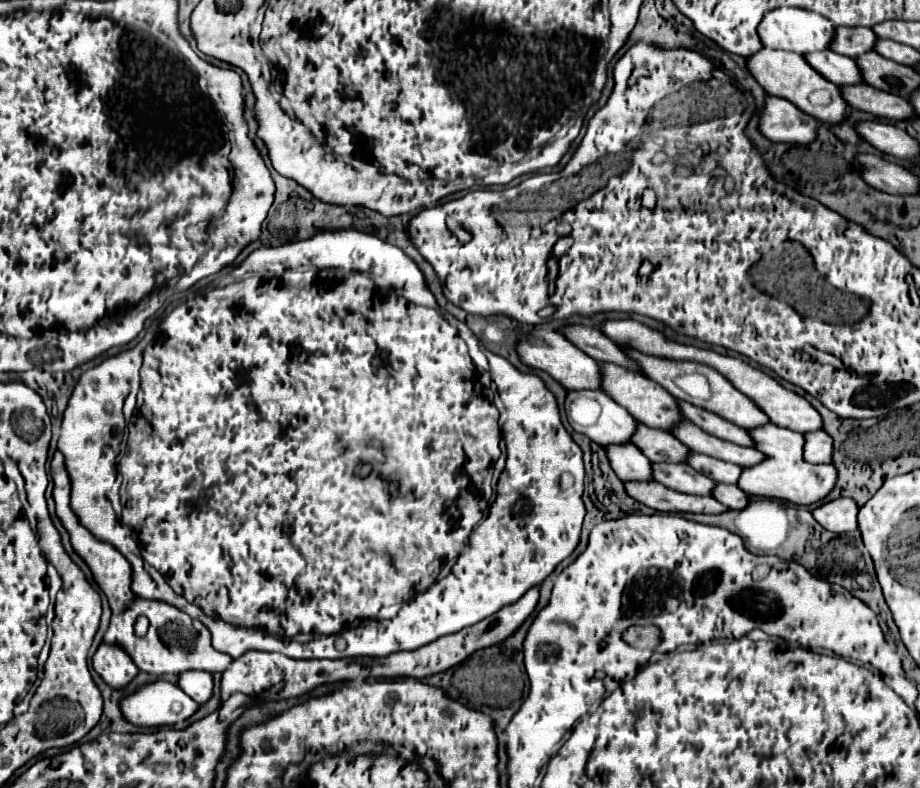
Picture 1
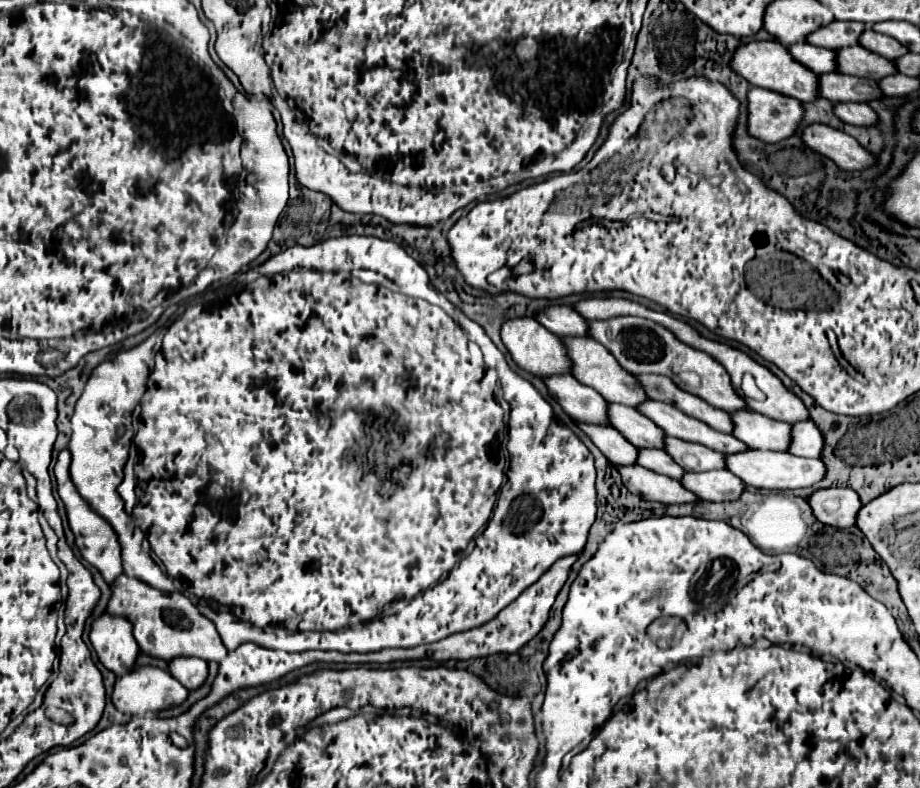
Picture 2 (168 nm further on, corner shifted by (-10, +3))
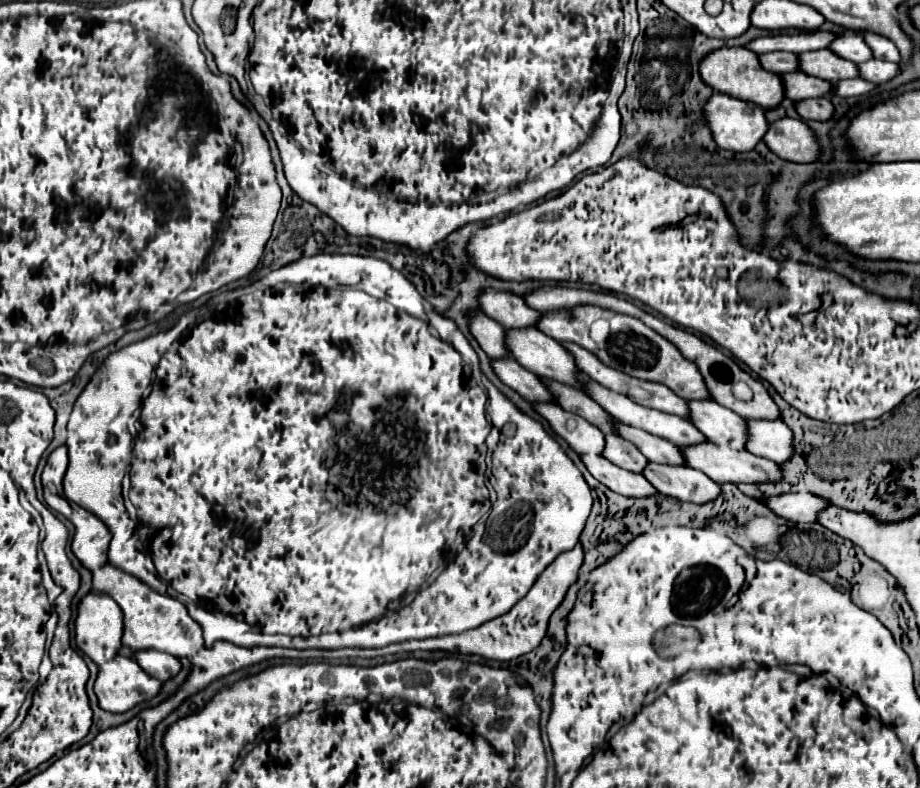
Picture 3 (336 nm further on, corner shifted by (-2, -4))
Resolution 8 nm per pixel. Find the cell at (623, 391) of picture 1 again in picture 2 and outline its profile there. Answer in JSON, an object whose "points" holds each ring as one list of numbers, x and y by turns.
{"points":[[567,341,571,345,571,357,575,357,575,377,577,381,583,381,583,385,591,385,597,389,609,403,621,403,627,407,639,407,649,401,643,385,637,381,633,373,629,373,625,367,617,363,617,359,597,341]]}

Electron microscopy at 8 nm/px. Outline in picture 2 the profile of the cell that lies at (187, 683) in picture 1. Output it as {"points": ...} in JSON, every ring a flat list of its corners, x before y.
{"points":[[179,657,179,661,171,661,169,663,169,673,181,683,185,685,189,691,199,689,207,675,209,675,209,667,207,661,199,661,197,657]]}

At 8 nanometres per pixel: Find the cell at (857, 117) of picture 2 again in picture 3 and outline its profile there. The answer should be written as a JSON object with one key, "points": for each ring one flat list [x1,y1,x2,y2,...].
{"points":[[825,96,799,100,799,102,795,102,795,110,797,110,797,114,803,120,819,120,819,122,825,122,825,120,829,120,833,116,833,104]]}

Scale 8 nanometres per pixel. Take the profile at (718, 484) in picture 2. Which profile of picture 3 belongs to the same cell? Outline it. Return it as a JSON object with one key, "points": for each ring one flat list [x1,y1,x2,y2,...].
{"points":[[649,462,641,474,659,494,673,496,677,500,705,504,709,500,715,500,721,492,719,484,715,484,709,476,687,466]]}

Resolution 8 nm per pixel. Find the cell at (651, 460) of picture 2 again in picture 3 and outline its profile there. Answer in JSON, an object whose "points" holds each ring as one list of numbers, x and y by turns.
{"points":[[605,434,605,448,603,448,603,456,617,464,619,468,625,468,629,472,643,472,647,458,635,448,635,444,613,436,613,434]]}

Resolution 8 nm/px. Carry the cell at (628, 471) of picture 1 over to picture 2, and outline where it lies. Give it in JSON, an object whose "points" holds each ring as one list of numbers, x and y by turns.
{"points":[[581,425,581,429,591,437,597,449,613,463,613,465,635,465,639,451,613,427,601,425]]}

